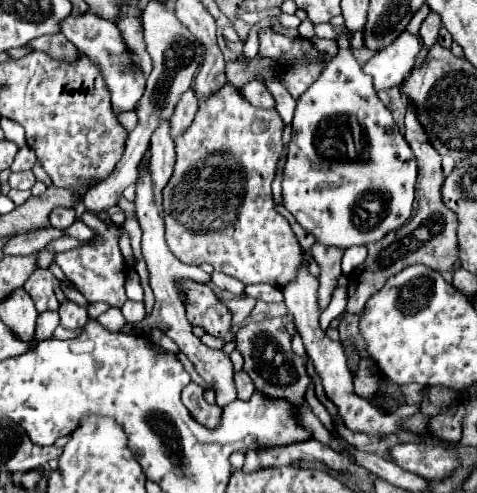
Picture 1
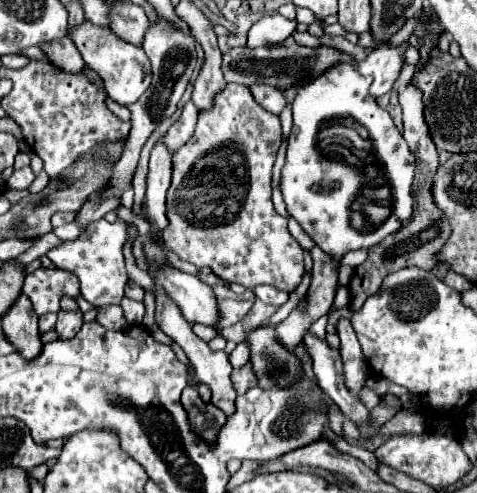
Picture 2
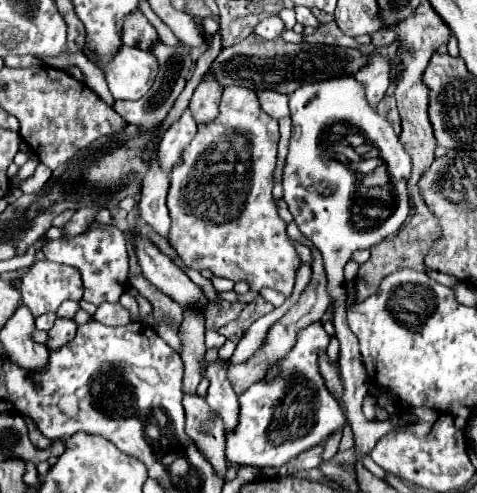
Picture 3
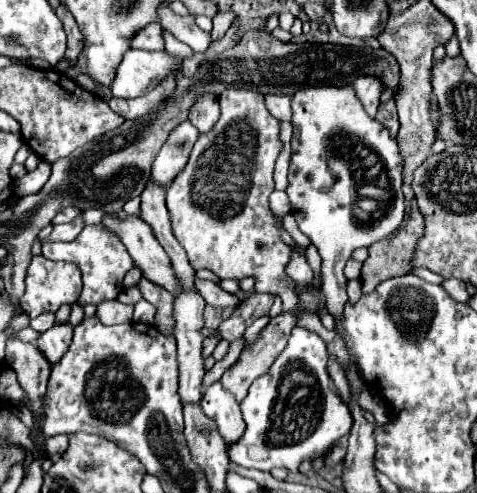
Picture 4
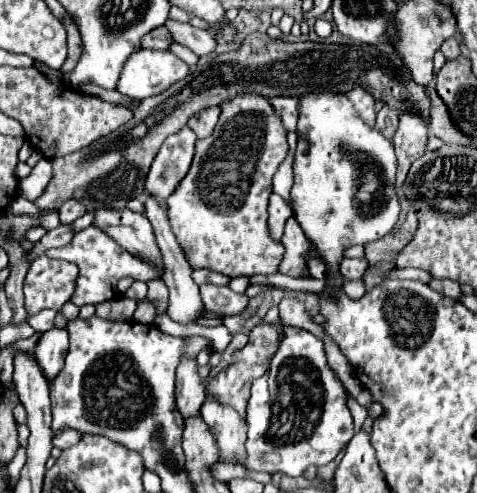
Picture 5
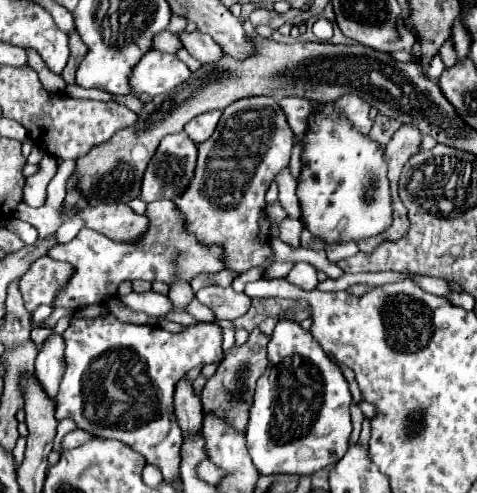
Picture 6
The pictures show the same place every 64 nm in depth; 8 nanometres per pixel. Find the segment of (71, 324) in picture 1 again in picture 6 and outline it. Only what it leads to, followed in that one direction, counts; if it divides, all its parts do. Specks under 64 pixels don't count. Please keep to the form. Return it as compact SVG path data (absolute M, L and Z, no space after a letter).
M50 334L36 356L36 380L50 400L56 402L60 376L64 374L64 340L60 334Z

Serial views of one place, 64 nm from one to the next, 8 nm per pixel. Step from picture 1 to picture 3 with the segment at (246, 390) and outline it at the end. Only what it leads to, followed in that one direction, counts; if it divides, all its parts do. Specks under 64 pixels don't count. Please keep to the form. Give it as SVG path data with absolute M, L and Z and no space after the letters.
M316 248L312 250L312 272L314 272L314 274L312 274L312 280L310 280L310 284L304 288L304 292L300 294L298 302L268 330L262 346L260 346L246 362L228 368L228 380L230 380L230 384L232 384L232 388L234 388L234 392L236 392L238 396L244 394L244 392L248 390L248 386L252 386L254 382L262 380L262 378L266 376L268 368L270 368L274 362L278 362L278 360L294 346L294 342L296 342L296 332L302 330L302 328L306 328L306 326L312 324L312 322L318 322L318 320L324 316L326 308L330 306L330 296L326 294L326 276L324 276L324 268L322 268L322 258L320 258L320 252L318 252Z

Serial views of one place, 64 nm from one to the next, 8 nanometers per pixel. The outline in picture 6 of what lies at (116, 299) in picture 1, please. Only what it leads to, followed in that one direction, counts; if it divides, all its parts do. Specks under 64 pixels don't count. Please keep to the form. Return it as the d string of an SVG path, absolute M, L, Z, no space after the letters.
M158 200L148 204L148 230L134 242L116 242L108 236L82 228L78 236L62 246L48 250L48 256L58 262L68 262L74 266L74 274L68 284L56 294L54 308L84 308L88 304L104 304L116 296L116 288L124 280L148 280L148 282L166 282L174 284L176 280L192 280L200 274L218 274L228 270L224 264L224 250L218 244L200 244L196 236L186 232L184 216L176 212L172 200Z

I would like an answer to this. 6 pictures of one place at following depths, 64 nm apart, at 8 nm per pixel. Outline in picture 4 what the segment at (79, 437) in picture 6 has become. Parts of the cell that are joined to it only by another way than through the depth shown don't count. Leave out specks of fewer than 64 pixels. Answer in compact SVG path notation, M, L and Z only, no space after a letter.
M52 436L52 438L48 438L48 456L50 454L54 454L54 452L64 452L66 448L68 448L68 444L70 444L70 436Z

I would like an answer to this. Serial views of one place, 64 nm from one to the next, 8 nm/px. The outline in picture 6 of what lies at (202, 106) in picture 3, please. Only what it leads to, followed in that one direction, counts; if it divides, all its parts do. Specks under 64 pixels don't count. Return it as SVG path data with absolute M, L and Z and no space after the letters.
M206 112L206 114L200 114L200 116L196 116L194 120L190 120L184 126L184 132L188 134L190 140L194 140L194 144L200 144L200 142L208 140L208 136L212 136L212 132L214 132L220 116L222 116L222 112Z

